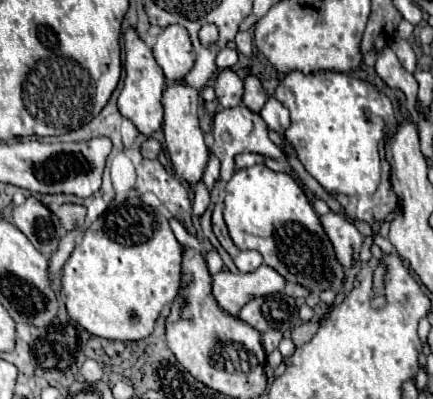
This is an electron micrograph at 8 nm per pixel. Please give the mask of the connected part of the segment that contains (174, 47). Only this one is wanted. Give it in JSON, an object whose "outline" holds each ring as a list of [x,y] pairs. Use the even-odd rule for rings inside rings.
{"outline":[[[168,25],[158,35],[152,51],[168,81],[182,81],[196,61],[188,31],[182,25]]]}

